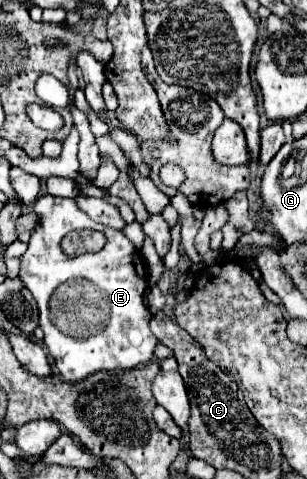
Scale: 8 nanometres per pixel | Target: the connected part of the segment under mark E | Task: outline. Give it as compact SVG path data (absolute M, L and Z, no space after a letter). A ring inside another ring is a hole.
M42 195L34 203L34 213L38 215L38 225L34 227L26 253L20 257L20 279L38 303L44 345L48 347L48 353L52 355L62 379L74 383L86 379L96 371L126 371L138 365L146 365L146 361L152 361L158 341L148 327L150 311L144 303L148 281L142 255L134 249L134 245L126 239L122 231L92 221L86 213L82 213L82 209L78 209L74 199ZM76 229L102 231L106 235L106 245L98 253L84 253L70 259L62 251L60 239Z

